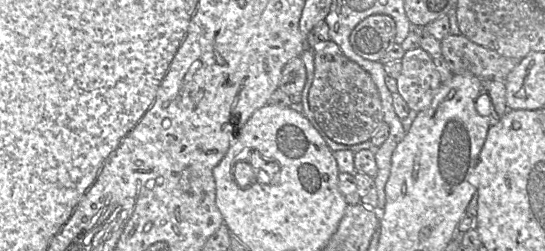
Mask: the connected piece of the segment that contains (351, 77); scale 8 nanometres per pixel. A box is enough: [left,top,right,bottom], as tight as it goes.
[309,40,383,145]

